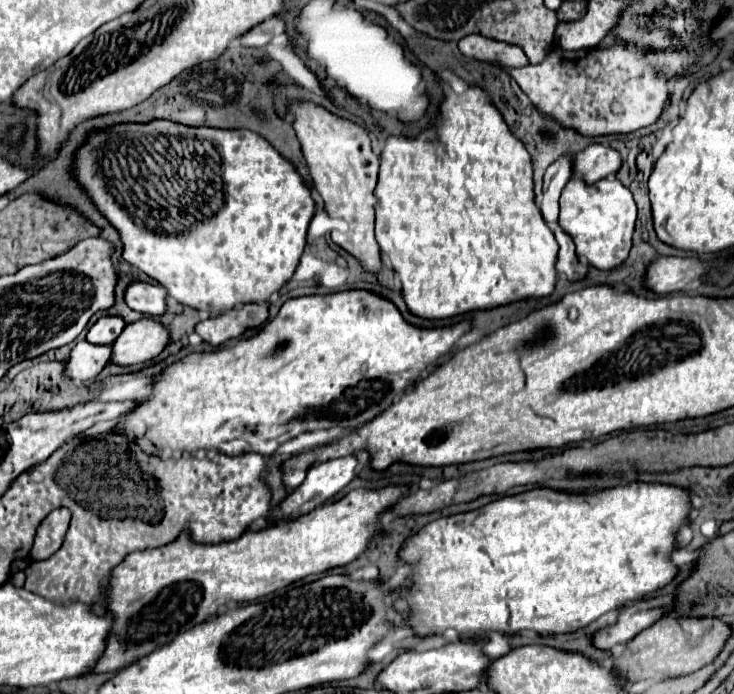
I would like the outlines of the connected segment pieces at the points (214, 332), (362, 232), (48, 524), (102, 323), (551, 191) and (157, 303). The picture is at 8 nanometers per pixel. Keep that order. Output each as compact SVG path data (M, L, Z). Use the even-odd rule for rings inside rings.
M244 304L244 308L232 308L224 314L208 318L196 326L200 338L212 346L220 346L226 340L242 336L248 328L256 328L268 320L266 304Z
M292 102L290 114L294 116L294 130L316 182L316 190L332 220L332 242L352 254L364 272L378 274L382 268L380 248L374 238L378 158L370 148L366 130L310 102Z
M56 508L54 512L50 512L36 532L30 558L32 560L50 558L60 548L64 534L68 530L68 522L70 522L70 512L66 508Z
M104 316L100 318L86 334L86 340L92 344L102 344L102 346L110 346L118 334L124 328L124 320L120 316Z
M560 158L546 170L540 212L542 212L544 220L548 222L548 226L552 230L558 226L558 198L560 198L560 192L570 178L572 178L572 158Z
M134 282L126 288L126 304L146 316L158 318L166 312L166 290L162 286L152 286L144 282Z

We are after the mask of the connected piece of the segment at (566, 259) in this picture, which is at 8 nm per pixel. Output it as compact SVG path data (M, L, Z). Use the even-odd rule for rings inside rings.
M560 228L554 232L554 236L556 236L558 244L560 244L558 264L556 264L558 272L562 272L562 274L566 276L566 280L570 280L570 282L578 282L578 280L586 278L586 274L588 274L588 264L584 264L584 260L578 258L578 254L576 254L576 250L574 250L572 238L570 238L566 232L562 232Z

